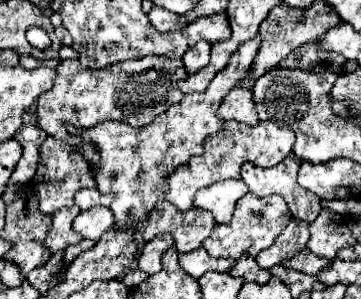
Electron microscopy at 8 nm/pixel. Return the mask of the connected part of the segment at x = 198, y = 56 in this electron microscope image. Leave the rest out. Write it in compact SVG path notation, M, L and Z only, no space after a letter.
M199 42L195 48L191 48L191 52L187 52L183 56L183 62L185 62L185 68L187 68L189 74L195 74L195 72L199 72L201 68L207 66L207 62L209 62L209 50L211 50L211 44Z

